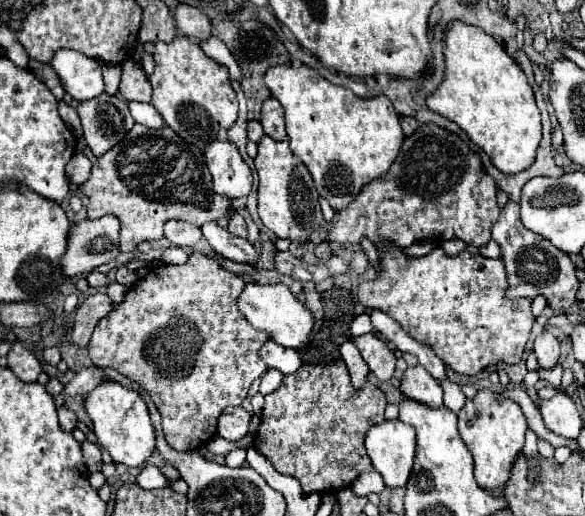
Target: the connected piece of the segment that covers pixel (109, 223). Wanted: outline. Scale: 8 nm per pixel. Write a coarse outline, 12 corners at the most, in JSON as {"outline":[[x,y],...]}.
{"outline":[[114,216],[74,224],[64,274],[86,274],[120,254]]}

